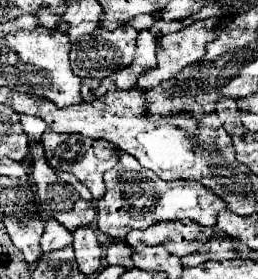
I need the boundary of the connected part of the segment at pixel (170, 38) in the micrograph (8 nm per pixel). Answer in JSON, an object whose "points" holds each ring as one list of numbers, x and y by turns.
{"points":[[209,17,209,19,193,23,187,29,181,29,177,33,169,33,165,37,159,37,157,39,157,67,139,77,139,87,143,87,143,89,157,87,161,81,165,81,169,77,175,77,187,65,199,61,203,57,203,53,205,53,205,45,215,41,215,37,219,37,219,33,221,33,223,25,227,25,227,21,229,21,229,17]]}

